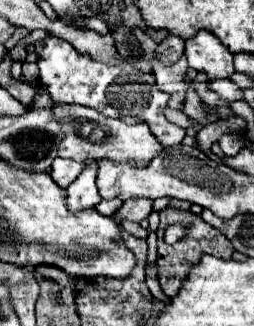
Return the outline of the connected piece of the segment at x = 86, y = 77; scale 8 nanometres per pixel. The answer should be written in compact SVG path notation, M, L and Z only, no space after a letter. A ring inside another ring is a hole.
M48 36L42 42L34 44L34 50L38 52L38 68L40 68L40 82L48 86L48 94L52 96L54 102L58 104L82 104L82 106L90 106L110 118L120 118L124 122L130 124L138 124L138 122L146 122L150 126L150 132L158 138L158 142L162 146L170 146L170 144L180 144L184 140L184 128L172 124L166 116L164 110L168 108L168 94L152 88L152 74L140 72L134 66L128 66L128 62L102 62L92 58L90 54L80 54L76 52L76 48L56 36Z

